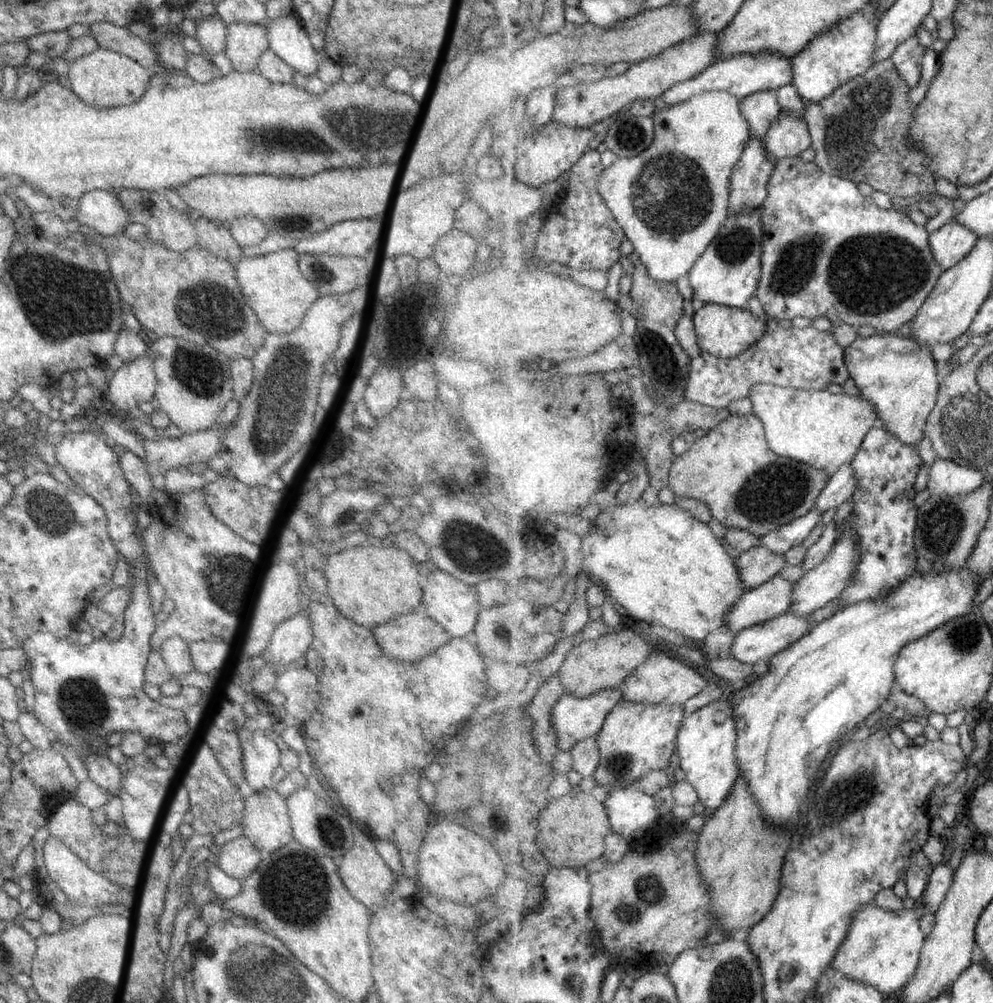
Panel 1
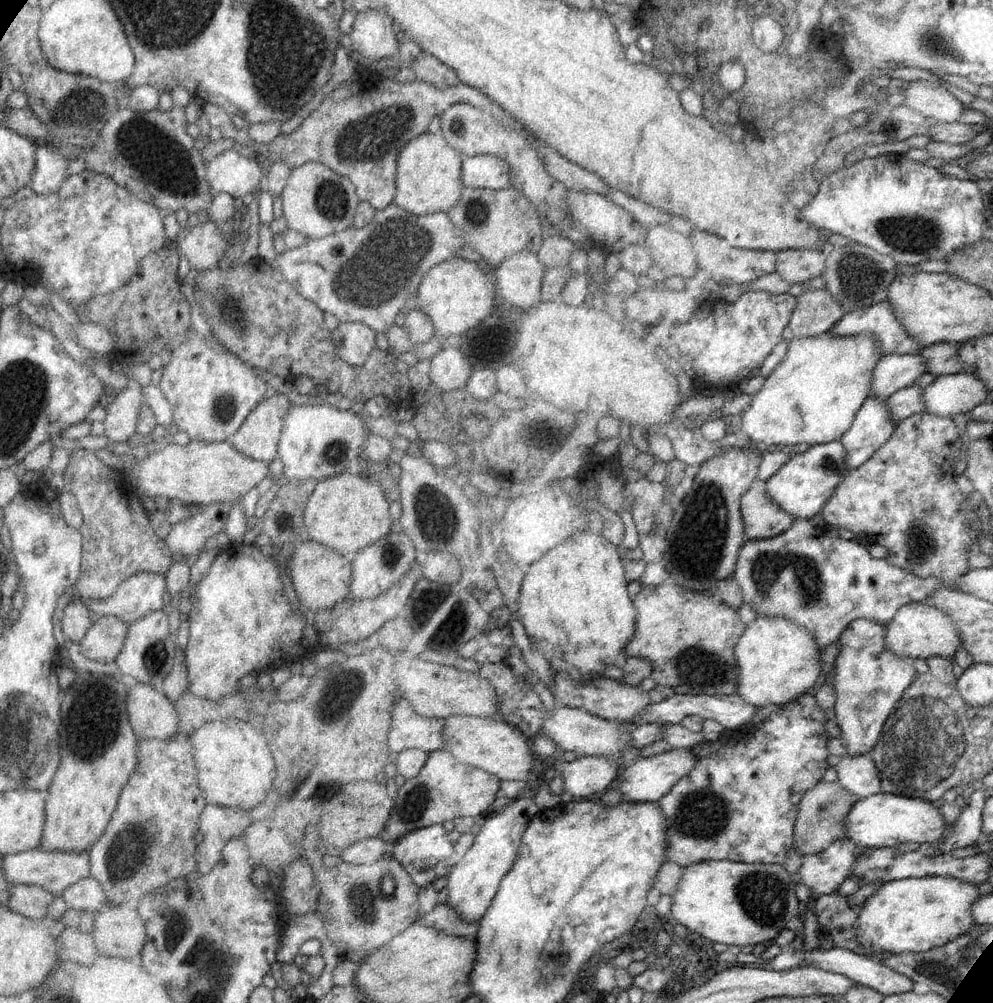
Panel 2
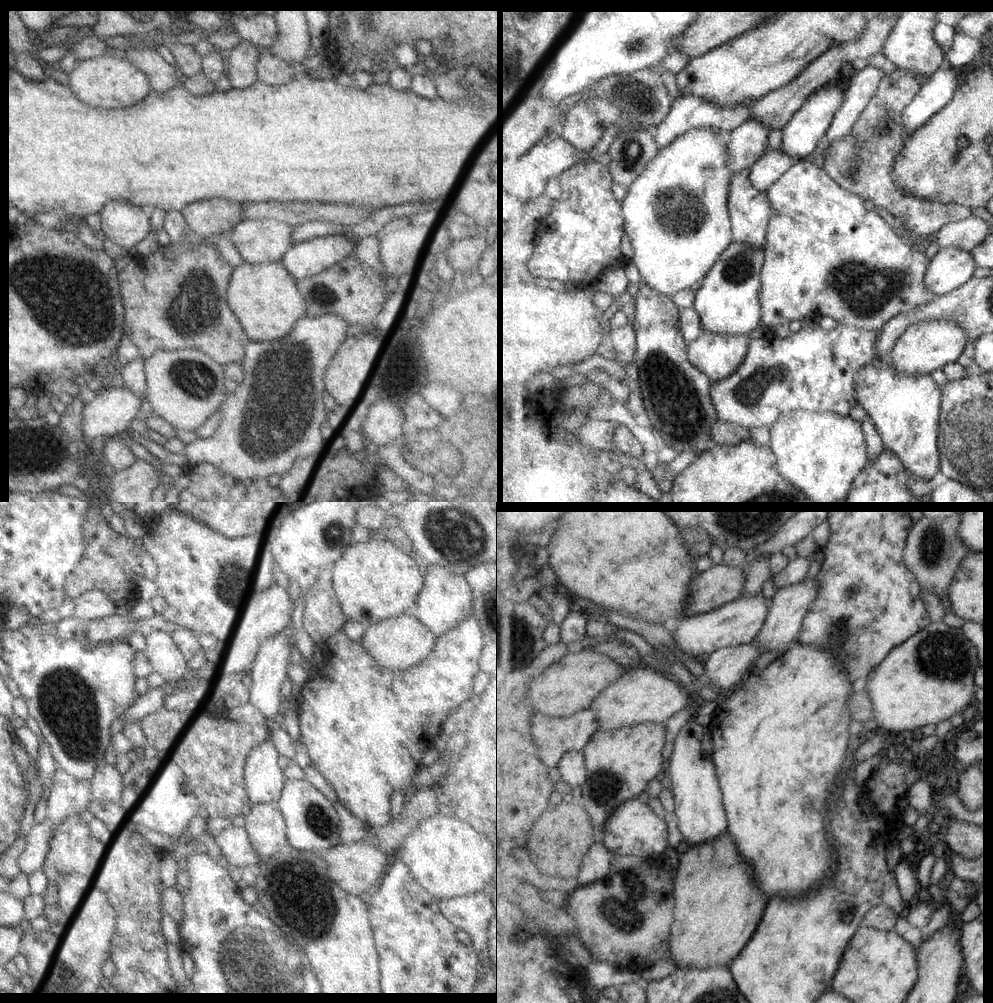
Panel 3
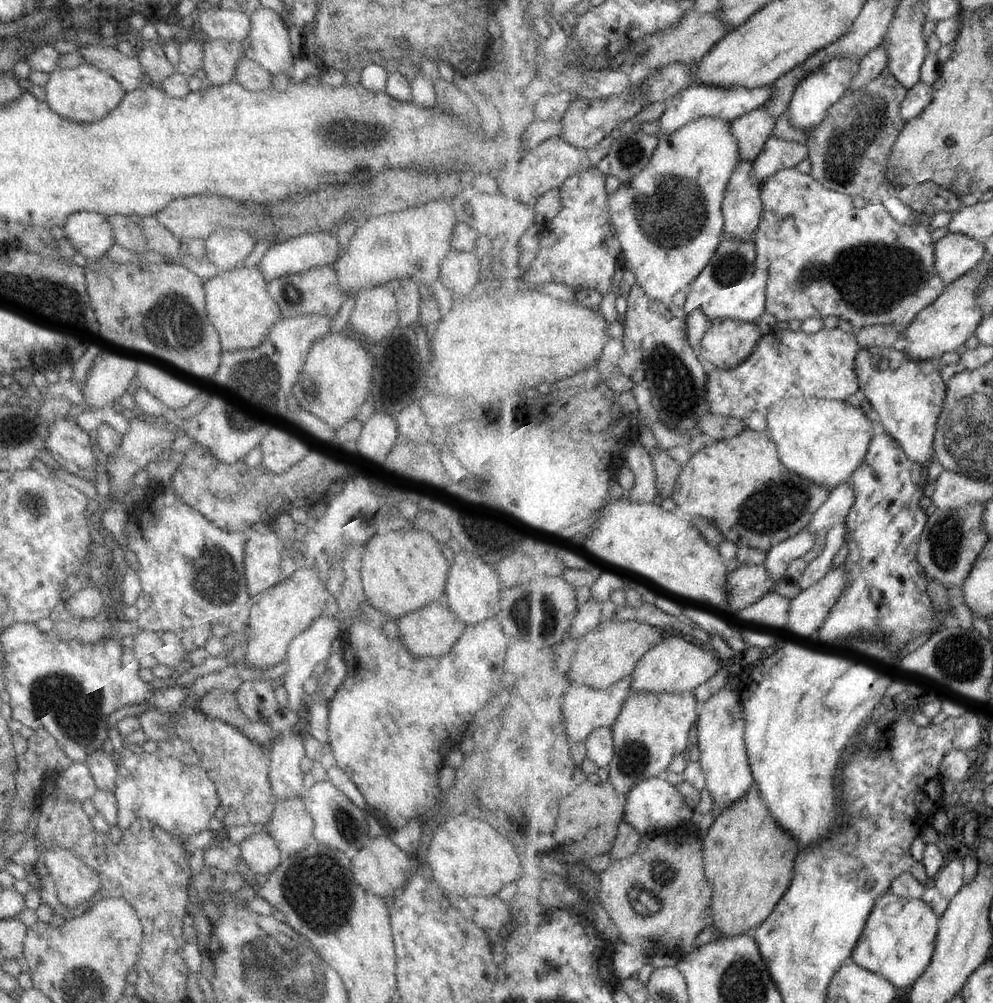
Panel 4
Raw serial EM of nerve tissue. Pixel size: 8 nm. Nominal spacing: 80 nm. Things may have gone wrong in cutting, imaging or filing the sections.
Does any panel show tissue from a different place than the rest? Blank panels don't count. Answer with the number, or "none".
none

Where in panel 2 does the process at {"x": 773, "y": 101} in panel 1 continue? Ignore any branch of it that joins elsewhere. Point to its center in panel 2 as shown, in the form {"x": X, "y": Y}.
{"x": 893, "y": 374}

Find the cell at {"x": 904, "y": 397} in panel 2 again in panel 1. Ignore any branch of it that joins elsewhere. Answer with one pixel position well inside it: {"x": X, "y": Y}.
{"x": 790, "y": 136}

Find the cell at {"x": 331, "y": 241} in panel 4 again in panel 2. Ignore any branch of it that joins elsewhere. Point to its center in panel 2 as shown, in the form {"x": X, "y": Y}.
{"x": 488, "y": 172}

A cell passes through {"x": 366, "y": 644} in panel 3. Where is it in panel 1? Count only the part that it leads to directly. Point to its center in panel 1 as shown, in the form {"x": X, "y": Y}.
{"x": 409, "y": 637}

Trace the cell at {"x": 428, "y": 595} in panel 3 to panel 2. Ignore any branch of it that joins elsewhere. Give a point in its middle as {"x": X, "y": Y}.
{"x": 376, "y": 568}

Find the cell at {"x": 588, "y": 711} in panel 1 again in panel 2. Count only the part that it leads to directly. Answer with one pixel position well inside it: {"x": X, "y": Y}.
{"x": 410, "y": 731}

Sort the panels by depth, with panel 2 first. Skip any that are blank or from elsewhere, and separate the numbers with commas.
2, 3, 4, 1

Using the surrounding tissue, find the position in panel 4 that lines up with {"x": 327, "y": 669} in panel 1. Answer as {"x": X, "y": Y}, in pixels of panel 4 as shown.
{"x": 358, "y": 660}

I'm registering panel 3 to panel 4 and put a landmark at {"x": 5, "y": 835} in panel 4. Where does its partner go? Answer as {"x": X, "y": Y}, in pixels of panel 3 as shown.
{"x": 4, "y": 838}

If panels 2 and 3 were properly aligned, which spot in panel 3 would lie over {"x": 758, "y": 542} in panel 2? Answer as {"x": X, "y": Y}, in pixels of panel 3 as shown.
{"x": 729, "y": 382}

